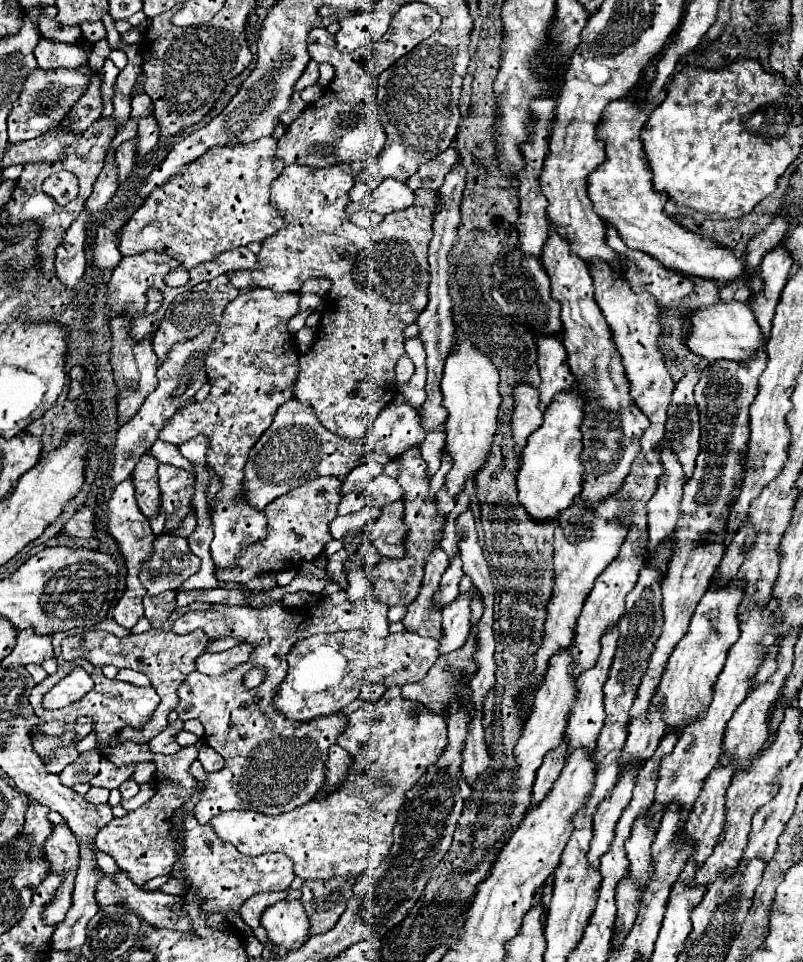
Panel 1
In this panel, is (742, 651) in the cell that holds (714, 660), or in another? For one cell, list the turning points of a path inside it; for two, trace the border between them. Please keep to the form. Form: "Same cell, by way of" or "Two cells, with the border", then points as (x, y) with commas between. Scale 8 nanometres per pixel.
Two cells, with the border (713, 688), (719, 672), (722, 671), (726, 664), (730, 647), (734, 646), (734, 643), (736, 643), (740, 636), (739, 624)

